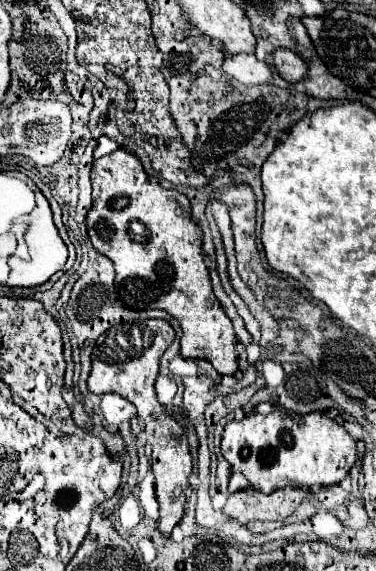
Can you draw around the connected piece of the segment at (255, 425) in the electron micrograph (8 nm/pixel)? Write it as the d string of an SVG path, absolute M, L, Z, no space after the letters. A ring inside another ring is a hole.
M274 407L268 415L248 415L240 421L230 421L222 433L222 455L234 471L242 473L250 485L262 493L272 493L282 487L328 487L340 483L354 467L356 441L350 433L328 415L314 411L296 415Z

